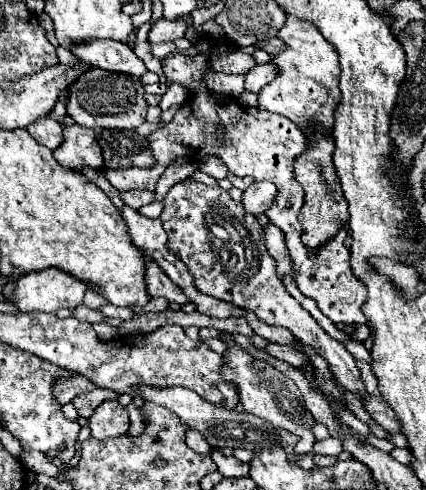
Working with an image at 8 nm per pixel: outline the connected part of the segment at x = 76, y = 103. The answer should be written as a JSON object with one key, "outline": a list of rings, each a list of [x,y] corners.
{"outline":[[[100,68],[86,70],[66,92],[66,110],[84,128],[138,128],[146,118],[146,106],[138,78]]]}

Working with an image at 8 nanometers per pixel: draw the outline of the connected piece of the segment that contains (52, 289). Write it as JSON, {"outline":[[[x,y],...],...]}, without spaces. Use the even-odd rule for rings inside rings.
{"outline":[[[48,268],[48,270],[42,270],[42,272],[30,272],[30,274],[24,274],[22,278],[18,278],[16,280],[16,288],[6,298],[6,302],[12,304],[20,314],[30,314],[30,312],[54,314],[60,308],[80,306],[86,290],[88,290],[86,282],[82,282],[82,280],[62,272],[58,268]]]}

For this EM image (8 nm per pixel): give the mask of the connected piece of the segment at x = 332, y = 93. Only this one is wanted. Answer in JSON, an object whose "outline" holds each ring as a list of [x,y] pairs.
{"outline":[[[286,16],[286,24],[280,28],[278,38],[286,44],[280,54],[272,56],[272,64],[278,68],[278,76],[260,90],[260,108],[268,112],[282,114],[298,124],[306,134],[310,124],[322,124],[332,128],[334,124],[334,106],[338,104],[338,78],[340,64],[334,46],[324,40],[324,36],[308,20]]]}

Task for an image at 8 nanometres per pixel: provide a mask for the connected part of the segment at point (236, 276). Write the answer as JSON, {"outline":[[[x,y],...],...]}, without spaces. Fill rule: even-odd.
{"outline":[[[184,180],[168,190],[160,220],[168,234],[166,246],[188,266],[194,286],[200,292],[246,308],[266,324],[288,328],[294,336],[298,336],[300,342],[314,348],[328,362],[330,374],[344,390],[356,394],[360,400],[366,398],[366,386],[356,360],[342,342],[330,338],[320,324],[288,294],[286,286],[276,276],[274,258],[266,250],[262,236],[264,228],[252,214],[248,214],[246,220],[242,202],[234,202],[218,184],[206,186],[194,180]],[[216,226],[224,230],[224,236],[222,232],[212,232]]]}

